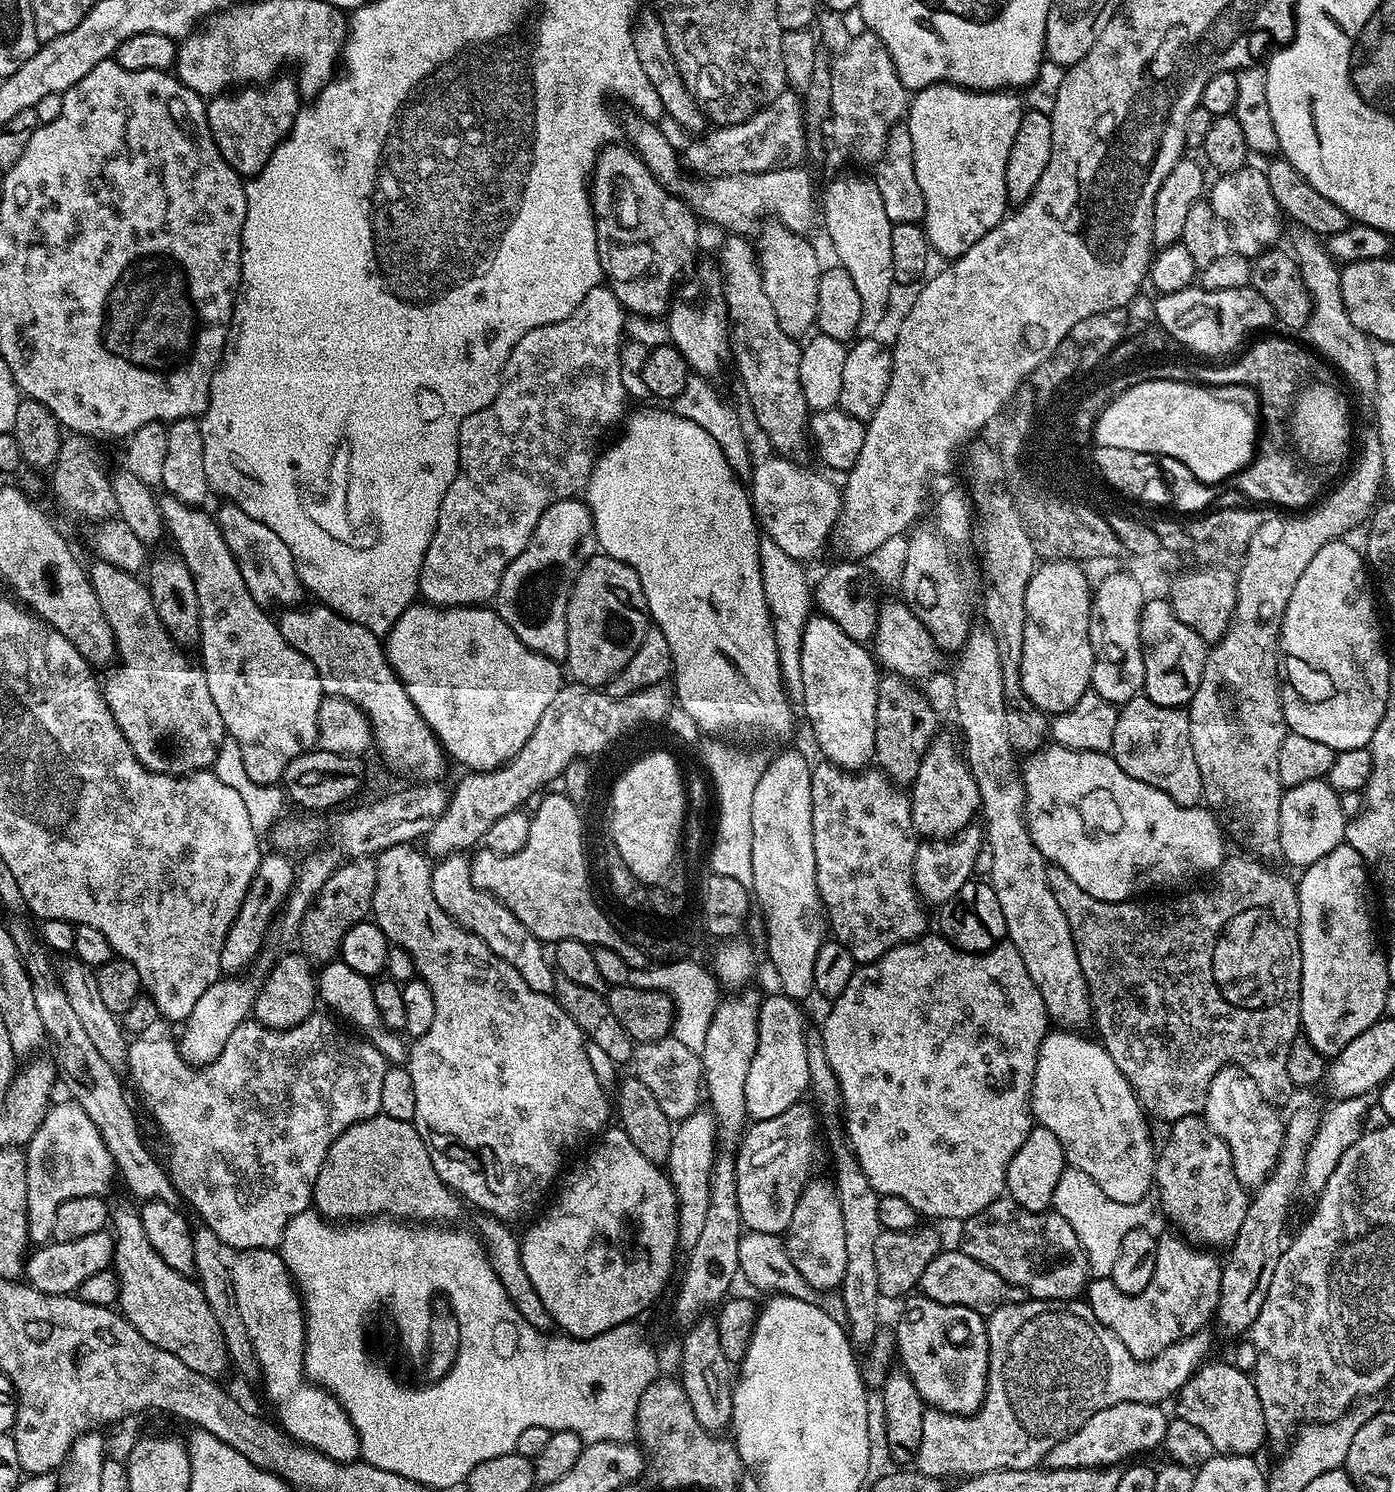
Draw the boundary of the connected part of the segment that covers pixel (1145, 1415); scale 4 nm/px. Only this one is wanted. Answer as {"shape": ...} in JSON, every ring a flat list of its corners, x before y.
{"shape":[[1118,1402,1116,1406,1106,1406,1106,1410,1098,1410,1094,1418,1090,1418,1078,1431,1070,1434,1054,1450,1050,1450,1046,1464,1048,1468,1106,1468,1120,1466,1131,1461,1139,1452,1148,1452,1151,1448,1159,1449,1166,1438,1166,1426,1169,1413,1163,1412,1160,1404,1147,1404,1146,1402]]}

